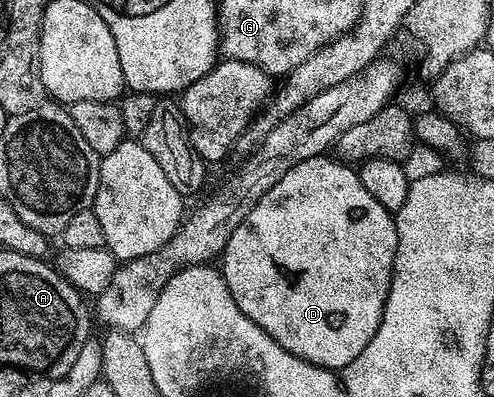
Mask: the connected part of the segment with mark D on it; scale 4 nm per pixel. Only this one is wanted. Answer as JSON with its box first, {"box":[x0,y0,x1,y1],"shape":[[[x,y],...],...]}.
{"box":[220,156,397,372],"shape":[[[319,156],[304,160],[288,172],[284,172],[280,181],[250,209],[248,216],[240,224],[240,228],[236,228],[236,232],[232,232],[226,247],[222,250],[220,269],[222,279],[228,284],[228,292],[232,292],[232,300],[236,300],[240,312],[244,312],[244,316],[248,316],[248,320],[252,320],[260,328],[264,328],[264,332],[268,332],[268,336],[272,336],[272,340],[279,342],[288,352],[292,352],[312,364],[322,366],[325,370],[341,372],[348,364],[352,364],[352,360],[356,360],[356,356],[360,356],[360,352],[364,352],[364,348],[368,348],[368,340],[372,340],[372,336],[380,324],[382,313],[386,307],[386,297],[390,291],[390,281],[394,275],[397,243],[394,214],[383,208],[364,188],[364,184],[360,184],[357,169],[337,157]]]}

